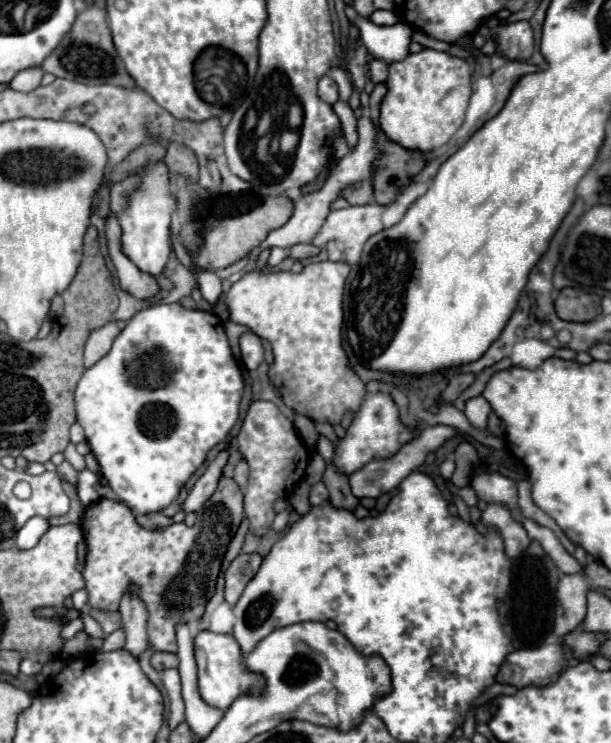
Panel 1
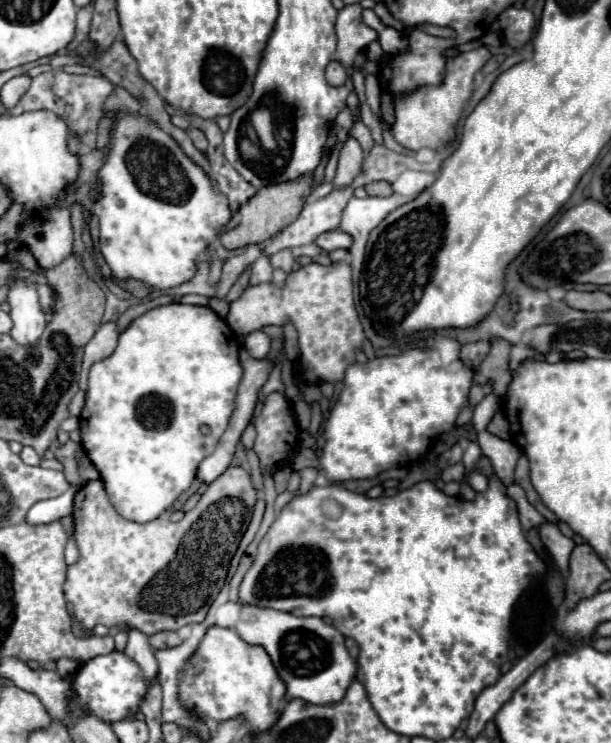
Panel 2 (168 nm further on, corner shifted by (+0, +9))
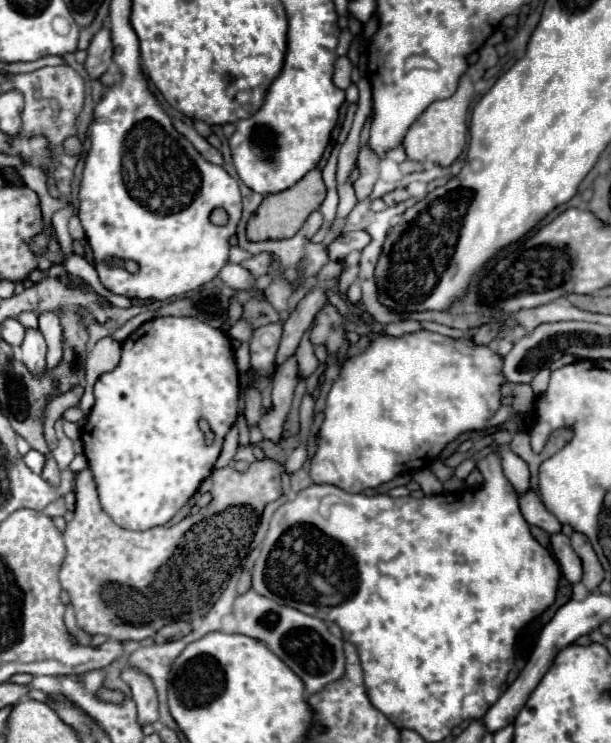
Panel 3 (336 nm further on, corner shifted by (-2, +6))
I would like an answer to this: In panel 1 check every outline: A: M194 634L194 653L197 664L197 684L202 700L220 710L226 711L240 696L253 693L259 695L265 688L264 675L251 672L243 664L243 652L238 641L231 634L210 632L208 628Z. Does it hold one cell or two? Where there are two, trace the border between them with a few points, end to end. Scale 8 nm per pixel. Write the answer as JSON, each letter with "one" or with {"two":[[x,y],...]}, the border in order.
{"A":"one"}

